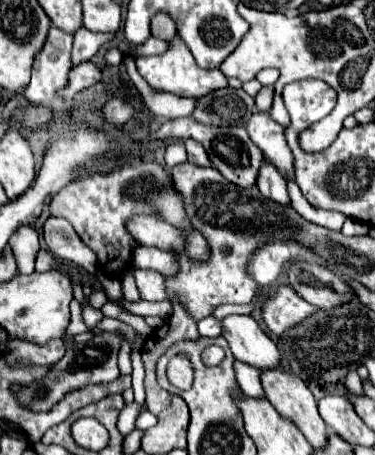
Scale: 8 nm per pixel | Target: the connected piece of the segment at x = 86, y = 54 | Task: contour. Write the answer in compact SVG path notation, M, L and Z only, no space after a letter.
M81 28L75 32L75 42L73 42L73 68L75 64L81 64L85 60L91 60L99 46L105 44L107 40L111 40L115 34L93 34L87 28Z

